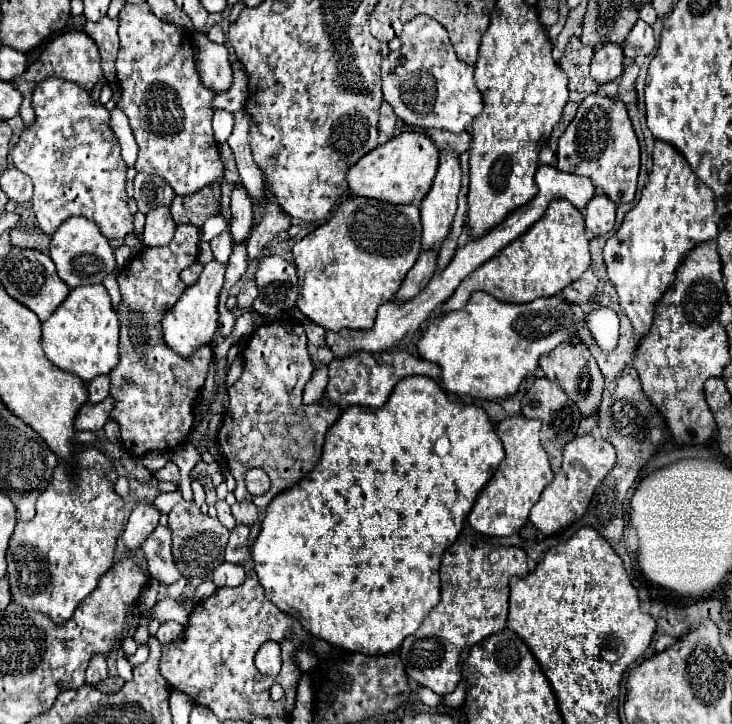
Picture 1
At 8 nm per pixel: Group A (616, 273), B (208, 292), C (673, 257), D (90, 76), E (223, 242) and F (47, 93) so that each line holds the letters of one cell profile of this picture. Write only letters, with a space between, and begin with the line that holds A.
A C
B
D
E
F

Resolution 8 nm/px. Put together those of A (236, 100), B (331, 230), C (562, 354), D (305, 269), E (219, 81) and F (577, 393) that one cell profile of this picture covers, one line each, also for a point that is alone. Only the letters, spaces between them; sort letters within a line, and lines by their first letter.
A
B D
C F
E

